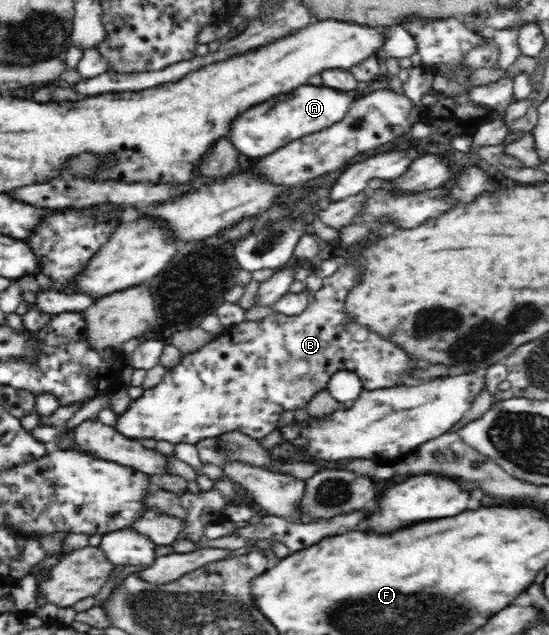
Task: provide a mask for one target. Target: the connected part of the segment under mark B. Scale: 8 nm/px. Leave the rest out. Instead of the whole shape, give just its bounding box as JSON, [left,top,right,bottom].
[115,269,426,445]

